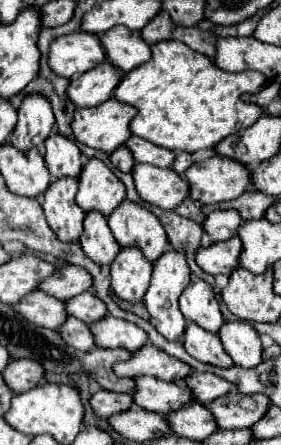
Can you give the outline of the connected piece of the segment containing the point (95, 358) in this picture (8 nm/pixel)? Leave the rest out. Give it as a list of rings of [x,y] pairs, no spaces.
[[[92,349],[88,353],[84,353],[82,357],[82,365],[86,371],[90,371],[96,381],[108,389],[108,391],[116,391],[116,393],[134,393],[134,379],[122,379],[112,371],[112,365],[118,361],[128,361],[132,357],[130,351],[124,349]]]

